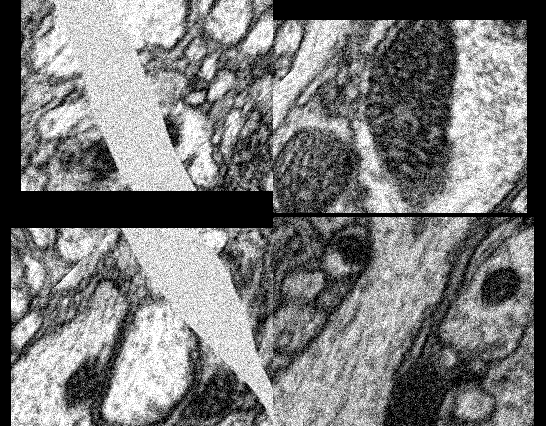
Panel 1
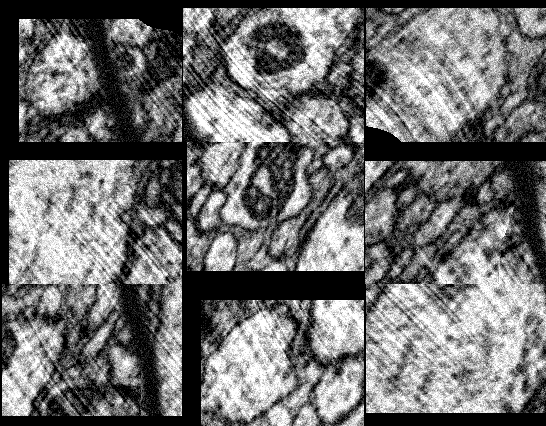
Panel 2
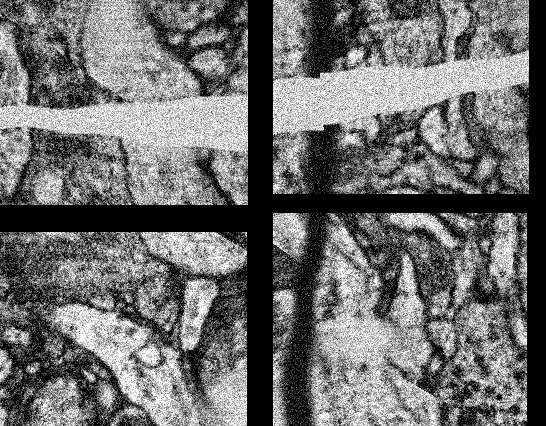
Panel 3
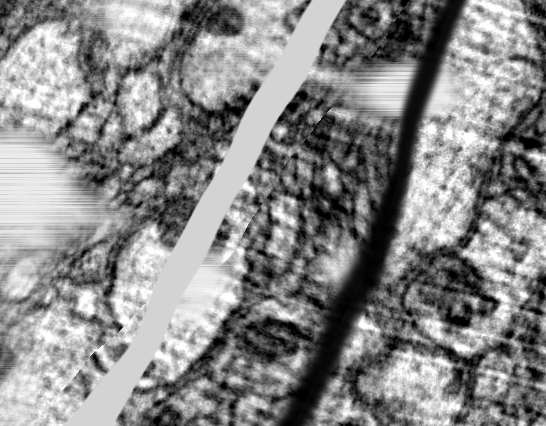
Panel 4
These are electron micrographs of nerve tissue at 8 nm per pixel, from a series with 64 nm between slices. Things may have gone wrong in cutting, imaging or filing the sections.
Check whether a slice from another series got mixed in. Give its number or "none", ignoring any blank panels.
3

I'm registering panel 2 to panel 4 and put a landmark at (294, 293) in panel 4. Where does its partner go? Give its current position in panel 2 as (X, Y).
(92, 357)

